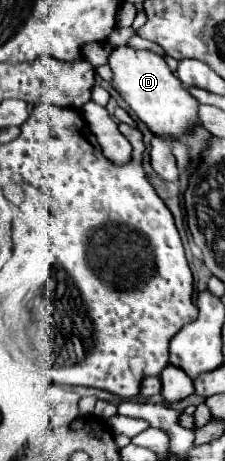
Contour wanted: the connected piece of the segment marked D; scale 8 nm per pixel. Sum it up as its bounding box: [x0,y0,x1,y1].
[108,46,198,138]

